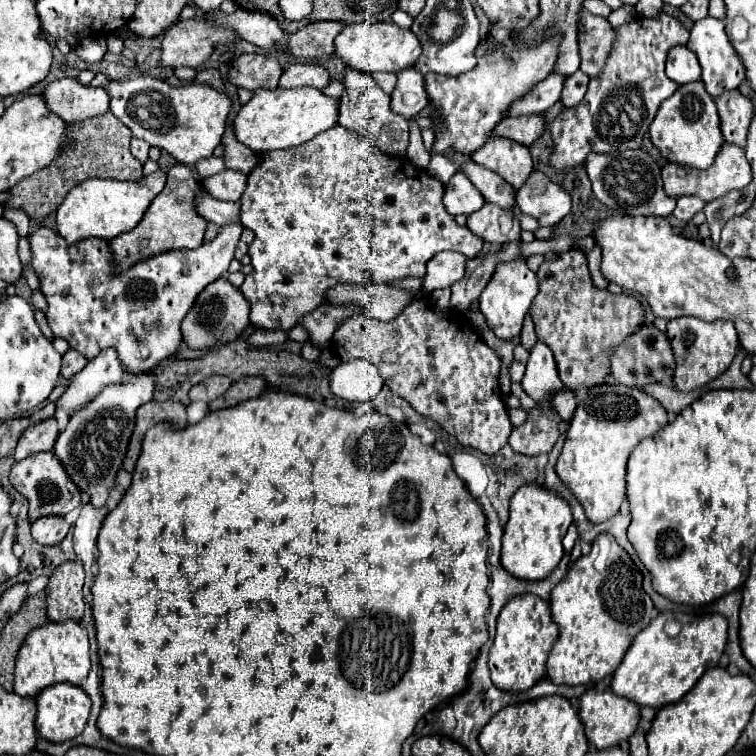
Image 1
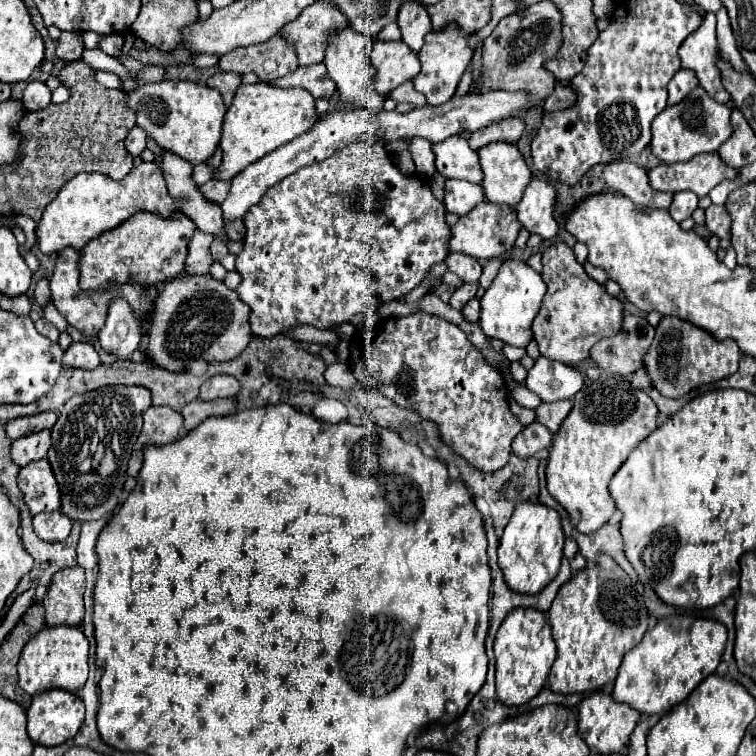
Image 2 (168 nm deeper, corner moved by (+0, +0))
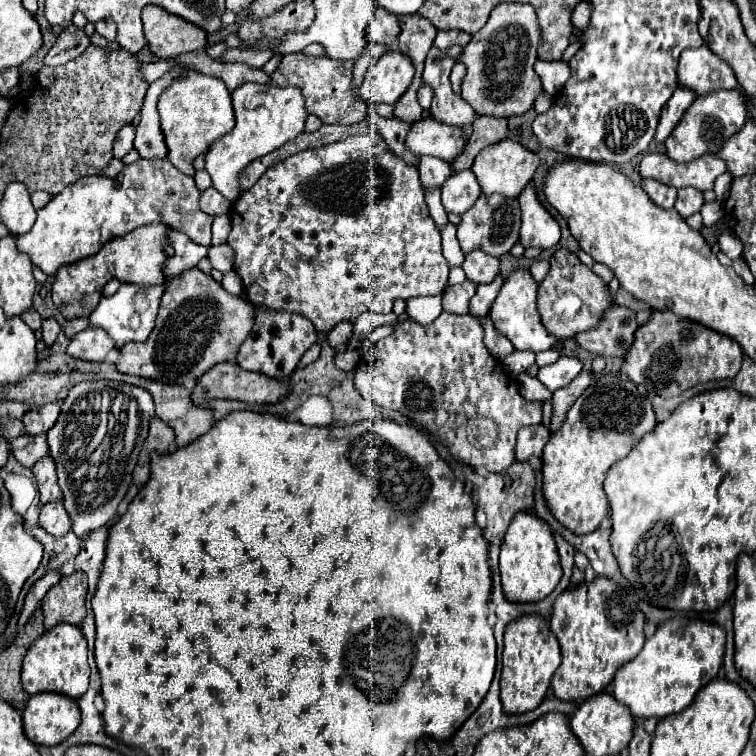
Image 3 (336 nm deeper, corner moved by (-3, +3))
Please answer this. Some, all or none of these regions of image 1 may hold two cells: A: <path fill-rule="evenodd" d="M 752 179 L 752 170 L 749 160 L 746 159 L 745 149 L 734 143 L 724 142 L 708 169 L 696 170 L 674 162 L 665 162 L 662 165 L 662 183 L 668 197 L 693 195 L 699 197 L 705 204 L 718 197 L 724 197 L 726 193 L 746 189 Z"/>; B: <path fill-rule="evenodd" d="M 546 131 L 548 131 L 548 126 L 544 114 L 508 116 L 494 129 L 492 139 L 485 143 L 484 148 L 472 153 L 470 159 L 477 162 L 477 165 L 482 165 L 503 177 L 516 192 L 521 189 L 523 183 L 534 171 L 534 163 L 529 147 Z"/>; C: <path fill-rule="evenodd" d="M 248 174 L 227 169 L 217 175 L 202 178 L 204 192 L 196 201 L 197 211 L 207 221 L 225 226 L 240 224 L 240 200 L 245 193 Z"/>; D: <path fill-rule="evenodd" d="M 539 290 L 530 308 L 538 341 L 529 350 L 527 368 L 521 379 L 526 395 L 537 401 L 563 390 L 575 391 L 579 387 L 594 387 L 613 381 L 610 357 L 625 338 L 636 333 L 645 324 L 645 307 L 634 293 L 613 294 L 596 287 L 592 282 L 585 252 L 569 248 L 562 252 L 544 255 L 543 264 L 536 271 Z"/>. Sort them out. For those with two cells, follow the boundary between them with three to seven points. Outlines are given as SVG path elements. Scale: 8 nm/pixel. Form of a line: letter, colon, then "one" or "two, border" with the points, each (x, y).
A: one
B: two, border (494, 136), (511, 138), (528, 147)
C: two, border (204, 191), (206, 190), (219, 200), (239, 202)
D: two, border (538, 340), (542, 340), (550, 349), (556, 366), (557, 376), (566, 389)

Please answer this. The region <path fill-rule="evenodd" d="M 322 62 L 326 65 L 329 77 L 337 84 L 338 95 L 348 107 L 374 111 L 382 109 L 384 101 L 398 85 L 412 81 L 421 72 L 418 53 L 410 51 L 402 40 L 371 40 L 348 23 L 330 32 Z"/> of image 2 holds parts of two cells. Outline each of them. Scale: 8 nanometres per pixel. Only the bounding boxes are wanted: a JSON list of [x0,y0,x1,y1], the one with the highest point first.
[[323,23,386,110],[370,40,421,98]]

